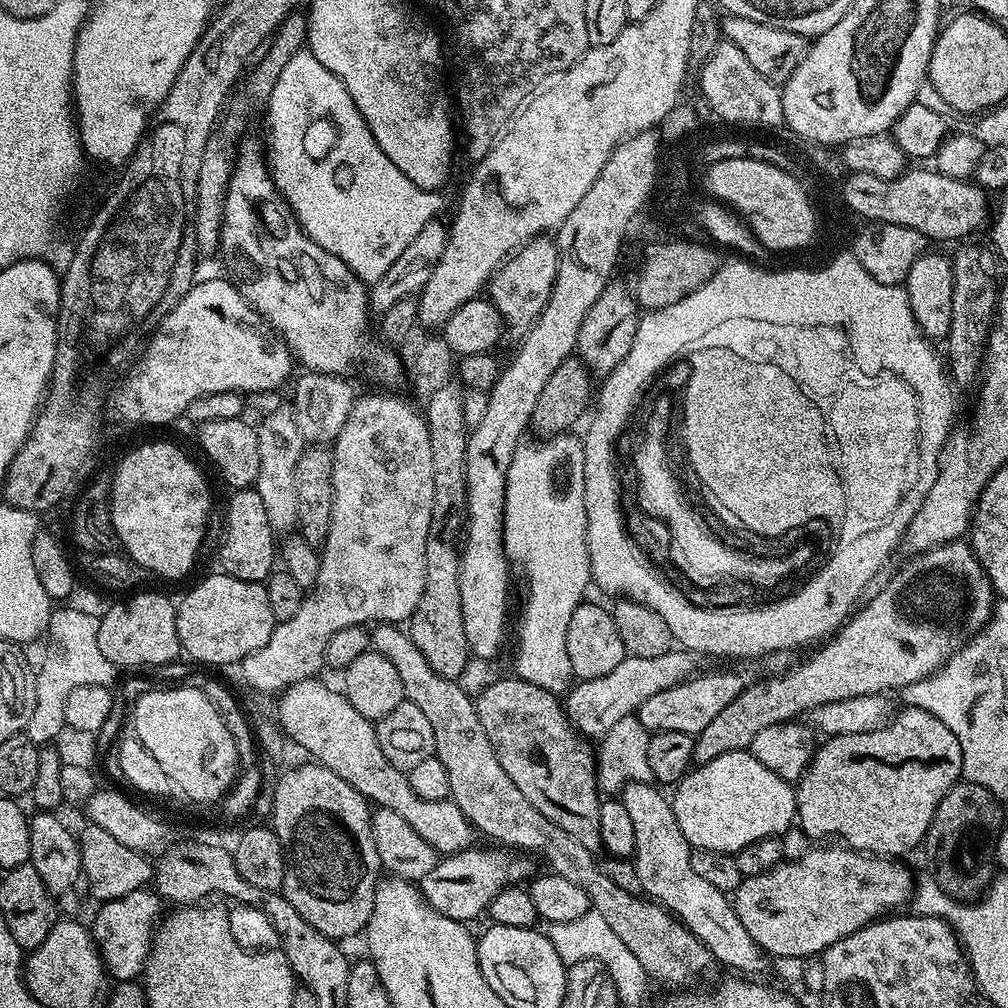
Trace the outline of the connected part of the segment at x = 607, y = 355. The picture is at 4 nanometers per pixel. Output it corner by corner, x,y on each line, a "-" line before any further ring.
609,282
606,290
602,290
598,302
590,306
590,314
586,314
586,322
582,322
582,330
578,330
576,352
591,375
596,378
609,376
614,366
618,366
618,362
626,358
626,353
630,350
630,342
634,340
636,333
638,305
629,285
616,283

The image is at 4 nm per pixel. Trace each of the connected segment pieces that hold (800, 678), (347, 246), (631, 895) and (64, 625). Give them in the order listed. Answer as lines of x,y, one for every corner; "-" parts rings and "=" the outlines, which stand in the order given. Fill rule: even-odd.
963,539
952,540
948,544
939,544
925,552
917,552
908,560
880,589
876,592
876,597
869,602
868,605
857,607
855,611
849,615
848,619
836,629
831,638
825,639
819,645
820,648
813,654
809,660
804,660
801,664
796,664
793,668
788,668
785,672
780,672
777,676
768,676
765,680
756,680
745,683
744,688
738,694
738,698
734,698
734,702
730,702
730,706
722,709
722,714
718,714
718,718
713,718
706,727
695,733
694,736
694,754
692,755
693,765
705,764
706,762
714,762
714,758
722,758
722,754
730,754
731,752
743,752
751,749
755,736
760,731
766,730
766,726
774,726
775,724
786,724
793,721
796,714
806,714
814,706
822,706
826,702
842,702
842,698
858,698
859,696
879,696
881,694
891,693
893,690
899,690
910,686
919,680
925,680
927,676
932,676
941,666
945,664
950,657
955,654
962,645
972,639
976,633
983,630
985,624
992,618
992,605
994,603
994,593
992,591
992,583
988,580
984,568
978,562
978,558
972,552
971,543
965,542
=
307,50
296,52
294,58
286,62
269,96
266,111
268,171
272,173
276,189
291,206
296,221
322,250
342,258
358,279
369,286
377,284
382,274
394,266
398,254
410,246
418,230
422,230
426,222
437,219
441,193
414,186
414,182
382,154
382,146
374,142
374,134
370,134
370,126
366,126
362,114
358,114
358,106
354,106
354,98
350,98
346,86
=
376,624
370,632
371,651
380,652
386,658
390,658
390,663
394,670
402,678
404,695
407,703
418,706
422,714
430,721
430,727
434,730
434,746
436,747
435,756
446,766
446,775
450,778
450,798
462,810
462,814
467,818
468,823
472,825
477,833
489,836
489,841
495,842
500,846
507,846
512,850
525,850
529,853
538,852
548,859
548,864
555,875
566,878
566,882
574,882
582,894
586,894
591,911
602,914
607,925
622,938
623,945
635,955
642,964
642,967
648,977
658,985
665,984
668,990
688,990
693,987
692,984
699,976
707,974
711,968
714,968
714,961
710,950
694,934
690,934
688,927
682,923
677,916
673,916
663,906
657,904
655,900
649,900
635,891
617,886
615,882
610,882
606,874
602,874
597,857
578,838
570,838
562,826
550,822
546,814
538,814
534,806
530,806
530,801
510,782
510,774
502,770
502,762
498,762
498,754
494,754
494,746
490,746
490,738
486,738
486,730
482,730
482,722
478,722
476,706
471,695
467,696
456,680
446,678
430,666
422,650
412,641
403,627
394,624
=
68,606
57,607
52,613
46,633
47,639
52,639
52,645
48,648
48,657
45,658
40,672
38,668
35,673
36,705
26,735
41,746
52,742
60,731
65,731
64,698
70,690
79,688
82,684
101,684
104,688
112,688
118,675
116,664
103,656
101,648
98,647
100,616
87,612
84,608
64,607

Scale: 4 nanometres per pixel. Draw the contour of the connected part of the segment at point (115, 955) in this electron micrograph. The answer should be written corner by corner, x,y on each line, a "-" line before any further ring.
142,887
122,898
103,901
97,907
100,909
90,923
90,931
113,981
136,980
143,973
152,949
152,938
156,935
158,921
162,916
160,904
161,897
155,891

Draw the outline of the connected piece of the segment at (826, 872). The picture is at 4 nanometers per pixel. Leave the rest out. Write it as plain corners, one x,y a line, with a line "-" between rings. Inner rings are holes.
840,842
829,843
829,848
817,848
812,846
806,855
797,860
789,860
780,863
777,868
771,868
766,874
758,874
757,876
745,876
737,886
734,895
731,897
732,908
738,914
738,918
742,922
742,926
746,926
746,934
750,934
750,938
754,938
754,942
760,947
760,951
769,957
774,956
798,956
801,958
809,958
808,956
819,957
830,946
834,946
834,942
838,942
842,938
846,938
850,934
854,934
858,930
862,930
872,921
887,917
889,914
895,913
897,910
909,903
912,899
914,891
914,875
910,869
896,858
885,858
883,856
870,856
863,852
858,852
854,848
845,846

